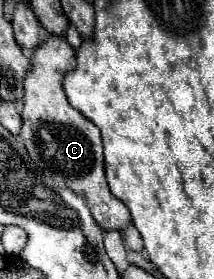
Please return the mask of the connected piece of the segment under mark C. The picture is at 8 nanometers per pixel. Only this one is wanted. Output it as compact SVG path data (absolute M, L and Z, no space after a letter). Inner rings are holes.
M46 35L42 45L32 55L30 75L24 79L24 109L22 109L22 141L44 171L44 175L56 179L62 187L72 187L88 199L88 207L96 223L106 231L124 231L130 223L128 207L116 199L106 183L104 161L102 161L102 139L96 125L92 125L80 111L76 111L64 93L62 79L76 67L76 53L64 37Z

